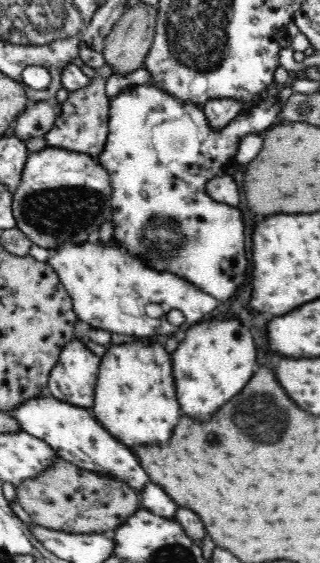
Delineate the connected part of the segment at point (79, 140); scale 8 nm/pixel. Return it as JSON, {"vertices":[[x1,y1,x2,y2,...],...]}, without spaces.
{"vertices":[[105,63,97,70,89,85,69,93,61,112,56,115,51,131,44,135,48,147,75,151,97,159,107,143,107,123,112,97,107,96,105,92,105,80,111,74,111,66]]}

